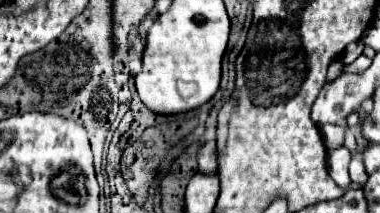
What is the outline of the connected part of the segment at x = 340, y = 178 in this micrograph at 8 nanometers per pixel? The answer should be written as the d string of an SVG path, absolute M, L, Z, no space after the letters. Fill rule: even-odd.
M339 147L339 149L329 151L329 159L327 159L329 173L331 173L333 181L335 181L339 187L343 187L343 189L347 189L347 185L351 183L349 171L347 171L349 161L351 161L351 153L349 153L345 147Z

